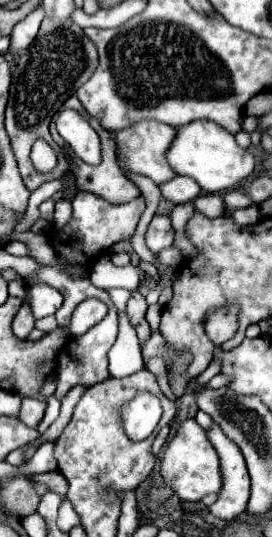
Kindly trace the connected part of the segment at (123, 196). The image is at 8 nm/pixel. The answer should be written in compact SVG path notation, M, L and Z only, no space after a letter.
M71 96L71 98L63 104L63 108L73 108L73 110L81 112L81 116L83 116L83 118L97 130L97 134L99 134L99 138L101 138L101 154L103 154L103 162L101 162L99 166L91 166L91 164L85 164L85 162L83 162L79 156L75 156L71 150L67 150L65 140L63 140L57 133L55 124L56 115L50 123L50 133L53 134L53 140L61 146L61 150L65 152L65 156L67 156L67 160L69 160L69 168L71 168L71 172L73 172L75 178L77 178L77 188L79 188L79 190L85 190L85 192L91 192L91 194L95 194L95 196L107 200L109 204L125 204L125 202L131 202L131 200L139 198L139 190L137 190L137 186L135 186L135 184L121 172L119 164L115 162L115 142L111 140L109 132L107 132L105 128L101 128L99 120L93 120L93 116L89 116L89 114L85 112L85 108L83 108L83 104L77 100L77 96Z

